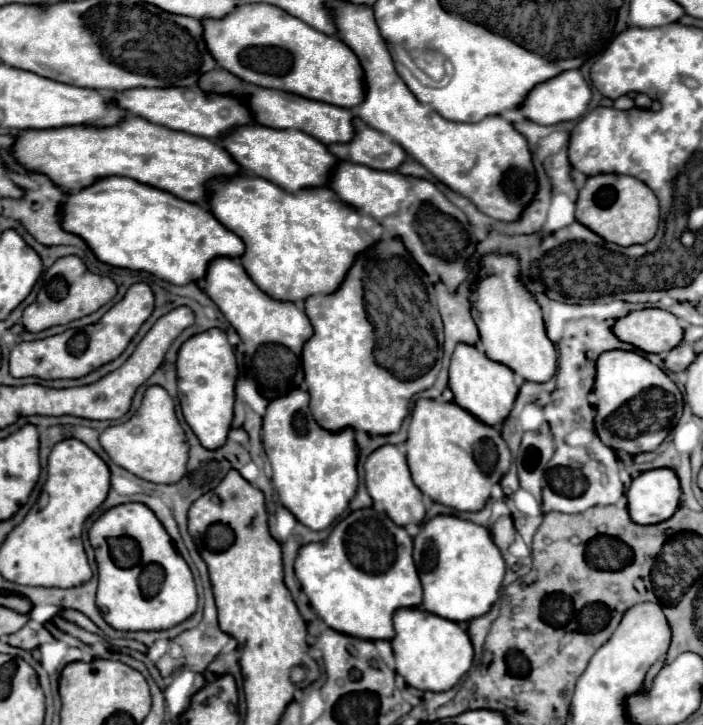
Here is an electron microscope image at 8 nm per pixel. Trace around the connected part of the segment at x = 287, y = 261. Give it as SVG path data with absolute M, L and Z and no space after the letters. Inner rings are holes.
M240 172L228 180L210 180L208 188L210 208L214 216L246 244L246 252L240 258L242 266L246 268L254 284L258 284L258 288L262 288L262 292L266 292L268 296L274 296L274 300L300 302L312 294L336 292L342 286L342 280L352 268L356 256L366 248L372 248L384 236L384 228L372 216L342 202L328 186L308 188L292 194L264 178Z

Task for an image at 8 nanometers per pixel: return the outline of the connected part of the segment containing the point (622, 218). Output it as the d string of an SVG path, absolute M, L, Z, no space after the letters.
M598 174L588 176L584 186L580 188L576 202L576 220L602 236L606 242L614 242L618 246L646 244L654 238L660 208L654 192L638 178L624 174Z

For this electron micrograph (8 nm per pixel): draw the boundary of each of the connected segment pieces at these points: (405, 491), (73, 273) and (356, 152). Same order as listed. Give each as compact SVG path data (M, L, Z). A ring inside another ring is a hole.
M386 444L372 452L364 464L366 470L366 488L372 500L378 500L384 506L384 512L394 520L398 526L406 526L410 522L420 524L426 516L426 506L422 500L422 492L416 488L416 484L410 478L410 470L406 464L406 456L398 446Z
M58 258L44 272L42 290L38 292L36 302L30 304L24 310L24 316L22 316L24 328L28 332L40 332L40 330L46 330L50 326L68 324L72 320L78 320L82 316L88 316L88 314L96 312L100 306L104 306L106 302L110 302L116 296L116 284L110 278L92 274L88 270L80 272L80 266L84 266L84 264L78 262L78 264L70 264L70 266L66 264L64 266L64 258Z
M354 118L356 136L348 144L328 146L334 156L344 162L364 164L374 170L398 170L408 158L400 144L394 144L388 136L366 126L360 118Z

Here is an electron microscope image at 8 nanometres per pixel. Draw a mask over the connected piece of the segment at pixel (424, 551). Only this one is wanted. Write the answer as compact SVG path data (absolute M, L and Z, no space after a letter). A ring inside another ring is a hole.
M436 516L428 520L414 538L414 562L422 580L422 610L436 616L470 622L486 614L500 596L504 578L504 558L486 528L456 516Z

